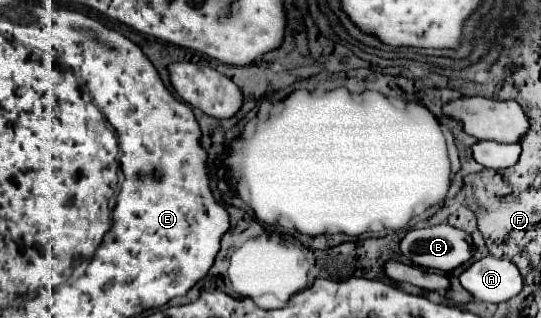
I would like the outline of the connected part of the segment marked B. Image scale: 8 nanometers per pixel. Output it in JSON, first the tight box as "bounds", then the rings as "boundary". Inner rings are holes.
{"bounds":[401,223,475,271],"boundary":[[[443,223],[409,231],[401,241],[401,253],[419,267],[453,271],[473,257],[475,245],[469,233]]]}

